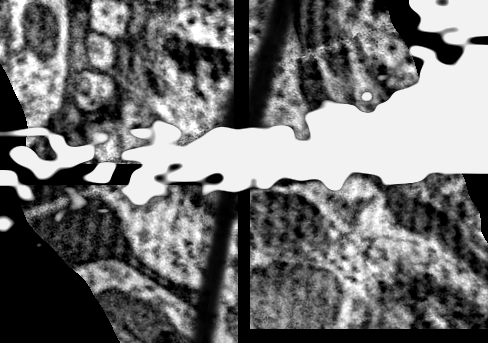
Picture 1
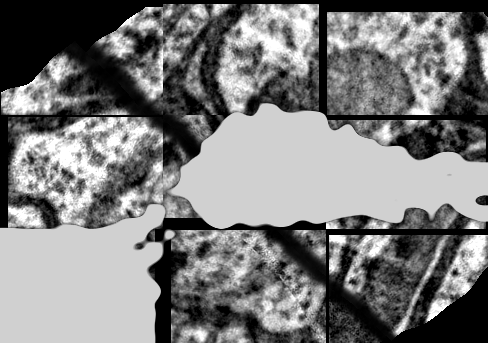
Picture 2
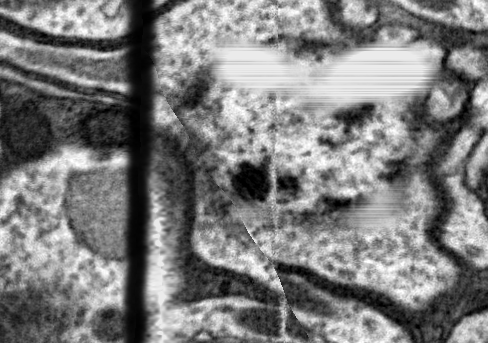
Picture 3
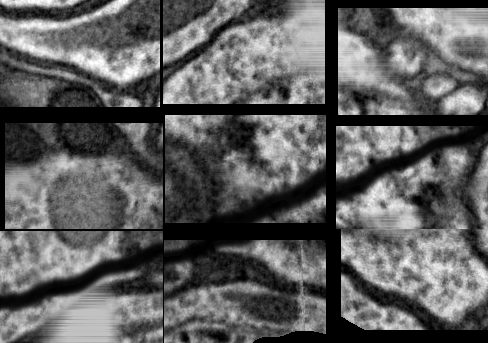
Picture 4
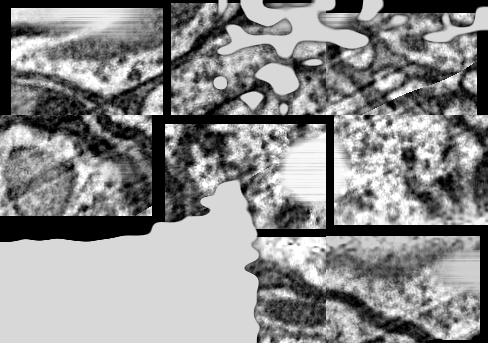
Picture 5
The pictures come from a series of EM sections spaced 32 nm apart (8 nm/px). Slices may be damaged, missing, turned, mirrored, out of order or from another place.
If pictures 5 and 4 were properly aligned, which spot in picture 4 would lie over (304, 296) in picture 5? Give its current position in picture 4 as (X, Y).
(269, 289)

